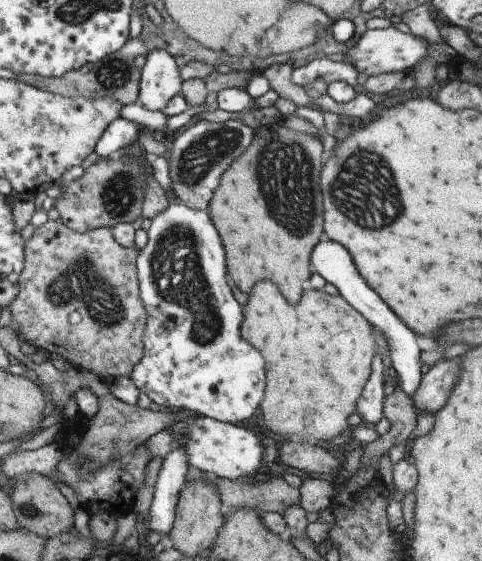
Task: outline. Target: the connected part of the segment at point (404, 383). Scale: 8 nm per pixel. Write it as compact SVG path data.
M324 234L320 238L320 242L314 246L312 254L310 254L310 264L314 266L316 274L320 276L326 283L336 288L341 298L344 298L356 312L358 312L368 323L371 323L386 339L388 344L388 354L390 355L390 364L396 373L398 380L398 388L412 398L412 394L416 392L416 388L421 385L422 373L420 372L420 348L416 344L416 336L405 324L402 324L399 318L396 318L394 312L390 312L390 308L386 308L386 304L382 304L382 300L366 286L366 282L358 276L356 268L352 266L352 260L348 256L348 252L332 240L329 240Z

